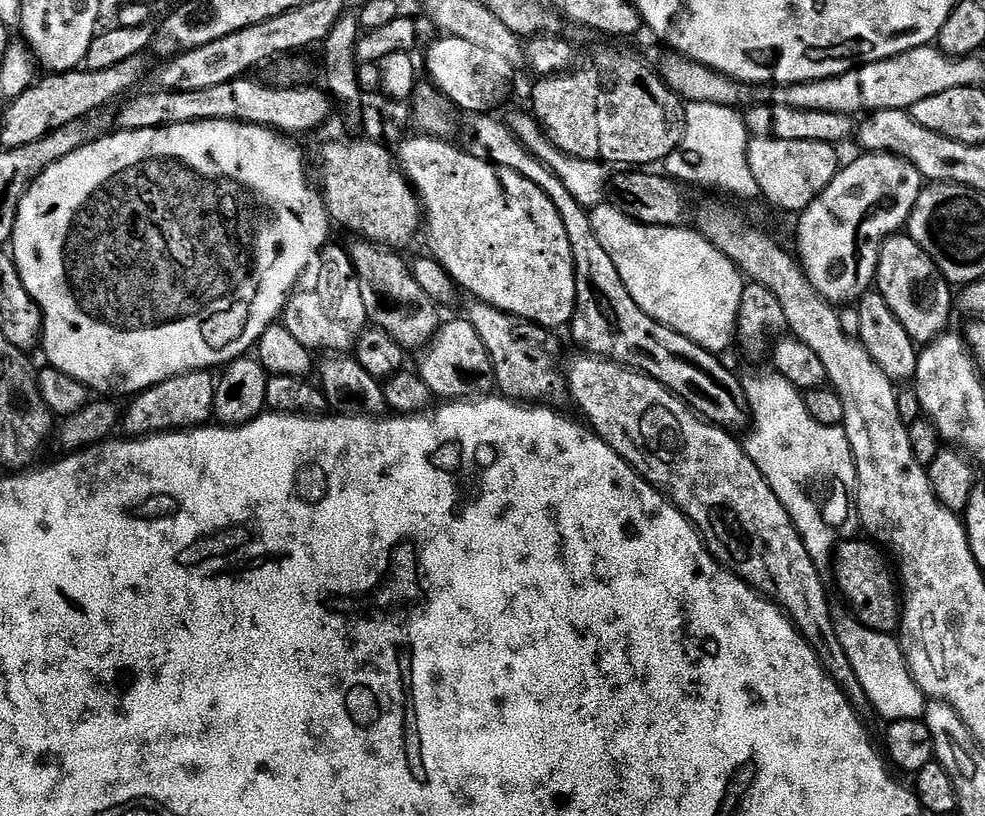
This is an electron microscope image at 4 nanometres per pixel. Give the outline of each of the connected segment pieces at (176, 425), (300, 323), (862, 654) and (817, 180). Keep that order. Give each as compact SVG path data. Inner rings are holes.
M211 371L184 372L166 382L155 384L131 397L128 413L122 416L122 432L128 438L158 436L162 432L186 432L213 423L216 414L217 377Z
M335 242L329 243L323 249L323 260L324 273L320 276L320 288L324 292L297 291L282 313L282 324L308 349L328 348L324 350L332 354L344 354L355 349L356 341L366 331L369 323L366 302L362 300L360 279L356 277L352 260L343 247L339 248Z
M836 606L832 609L834 634L838 634L838 642L842 642L842 650L846 650L846 658L850 658L850 666L854 666L858 682L862 682L862 690L866 690L871 711L876 711L884 722L921 719L926 697L916 685L916 679L908 666L908 657L900 647L899 639L887 632L870 630L861 622L859 615L844 608Z
M756 136L748 141L750 170L760 187L760 196L768 199L784 212L799 214L809 208L830 186L842 167L842 159L835 147L826 142L779 140L777 136Z

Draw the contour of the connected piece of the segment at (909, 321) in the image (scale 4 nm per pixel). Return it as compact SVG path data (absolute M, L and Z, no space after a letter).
M893 234L881 244L874 288L886 298L886 304L894 310L894 318L906 326L906 334L910 334L917 345L931 344L947 329L944 327L952 316L952 308L954 312L953 285L911 236Z

